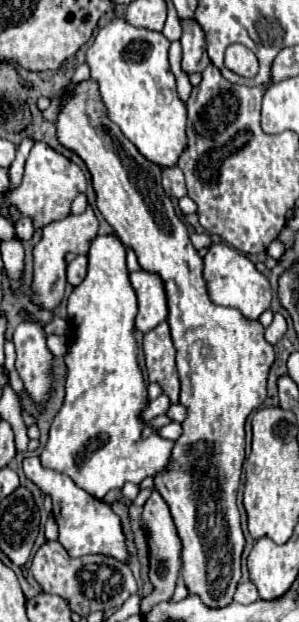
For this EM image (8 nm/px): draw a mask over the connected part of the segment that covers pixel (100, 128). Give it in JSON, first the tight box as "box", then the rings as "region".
{"box":[55,82,273,606],"region":[[[69,82],[65,86],[67,96],[59,100],[59,112],[55,120],[57,140],[73,150],[89,168],[93,190],[97,196],[97,208],[103,218],[113,226],[119,240],[129,246],[143,270],[157,274],[163,280],[167,306],[169,306],[169,328],[171,338],[177,348],[177,370],[181,380],[181,404],[187,410],[183,420],[183,434],[171,450],[171,466],[163,474],[155,474],[155,488],[167,502],[171,516],[177,526],[177,534],[183,540],[183,570],[181,576],[191,594],[197,594],[207,606],[227,606],[233,602],[237,582],[241,578],[241,552],[245,538],[239,524],[239,510],[235,504],[237,488],[241,482],[241,466],[245,460],[245,420],[257,410],[267,394],[267,372],[273,364],[273,346],[265,342],[265,328],[261,322],[247,322],[243,314],[235,308],[217,306],[207,294],[207,284],[203,282],[203,258],[191,244],[187,226],[175,212],[173,202],[161,186],[161,170],[153,162],[147,162],[123,138],[123,132],[111,118],[107,118],[107,108],[99,98],[99,86],[95,82]]]}

